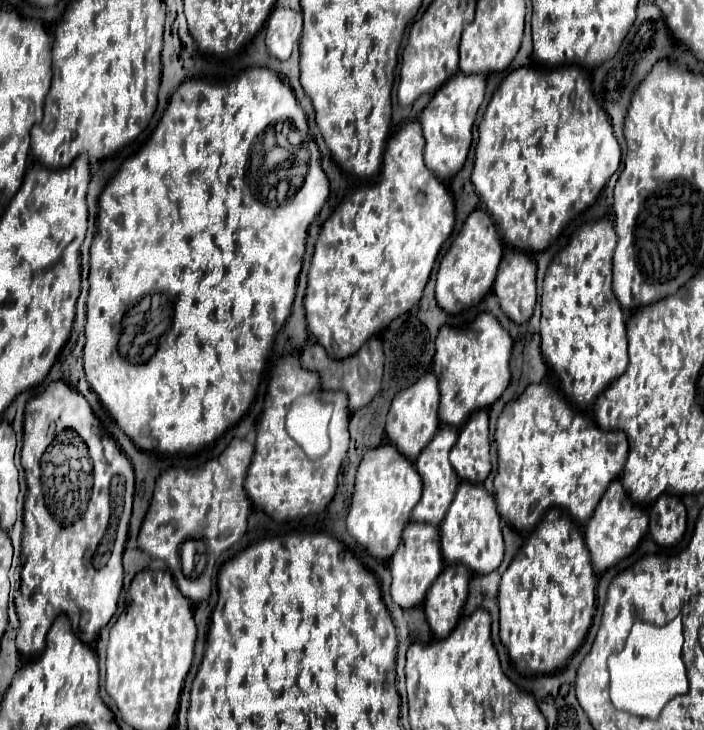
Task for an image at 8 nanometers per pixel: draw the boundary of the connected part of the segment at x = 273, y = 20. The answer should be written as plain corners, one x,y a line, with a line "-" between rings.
274,8
266,24
266,48
270,56
286,60
302,34
302,14
290,8

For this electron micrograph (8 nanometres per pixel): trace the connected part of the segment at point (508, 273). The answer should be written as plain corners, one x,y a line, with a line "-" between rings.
508,250
492,290
510,320
526,322
536,306
536,262
522,250

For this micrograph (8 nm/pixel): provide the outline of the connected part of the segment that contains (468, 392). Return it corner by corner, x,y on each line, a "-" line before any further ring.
490,312
476,316
468,328
442,326
436,336
436,354
432,370
440,382
440,420
450,426
462,426
472,410
488,408
496,402
510,382
510,356
514,340
506,328

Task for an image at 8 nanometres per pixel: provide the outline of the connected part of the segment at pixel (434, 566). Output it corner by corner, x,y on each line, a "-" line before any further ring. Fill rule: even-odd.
408,522
402,532
402,540
398,550
394,552
390,560
390,572
392,572
392,598
398,606
420,606
424,602
424,594
428,592
428,586
436,580
444,566
442,554
440,554
440,534
438,526
426,524
426,522

